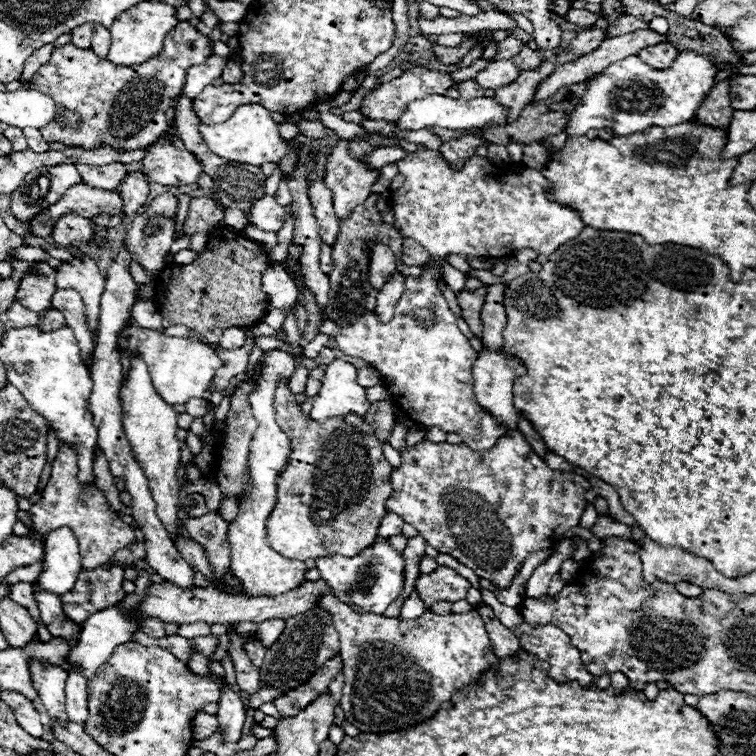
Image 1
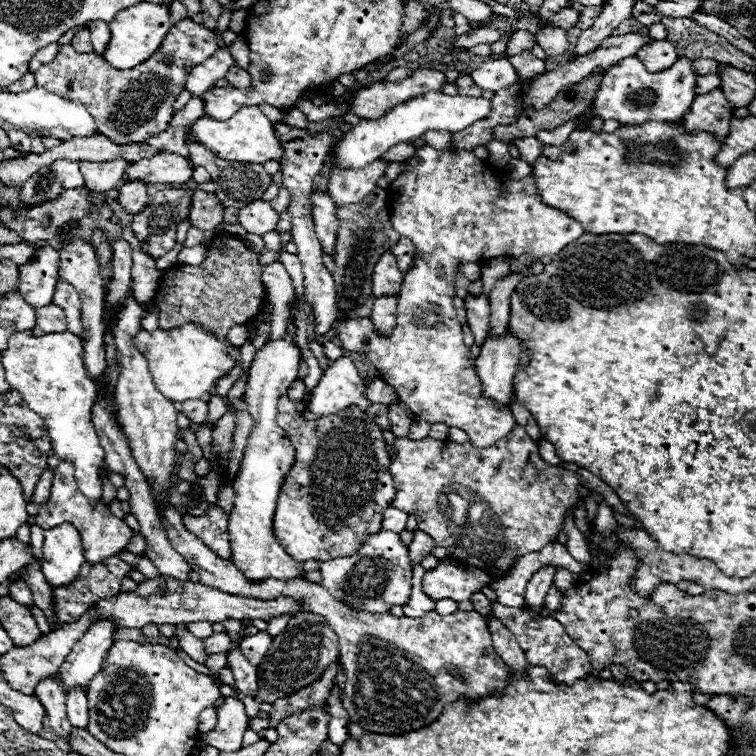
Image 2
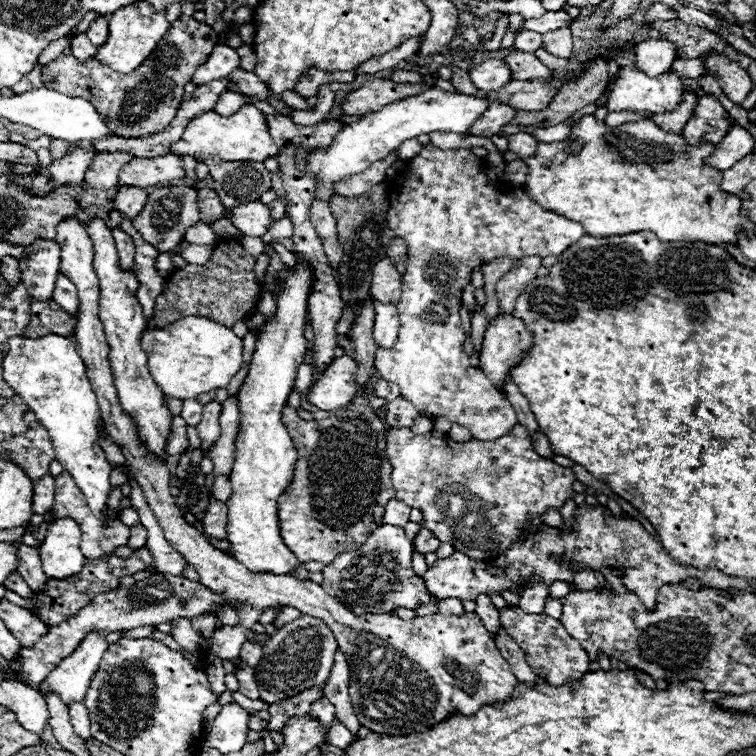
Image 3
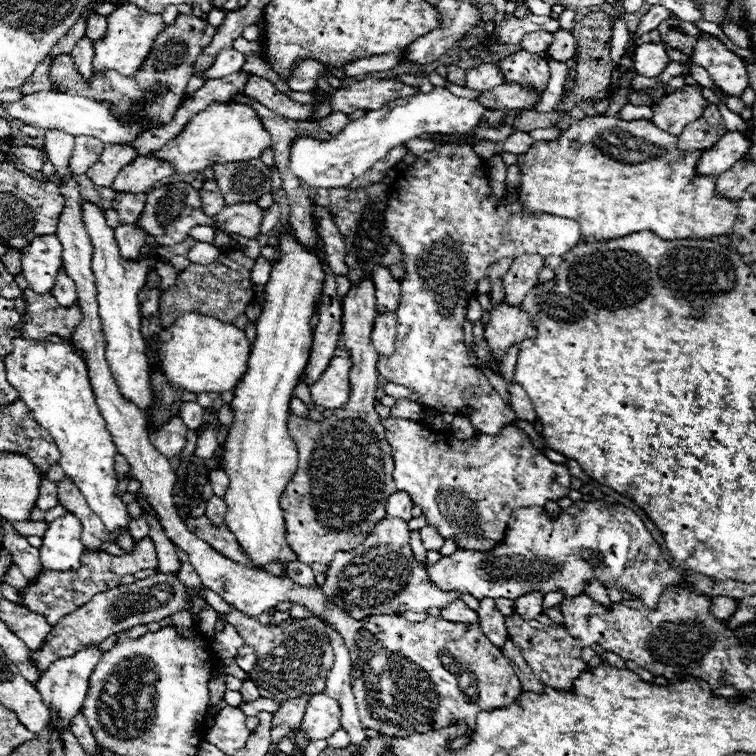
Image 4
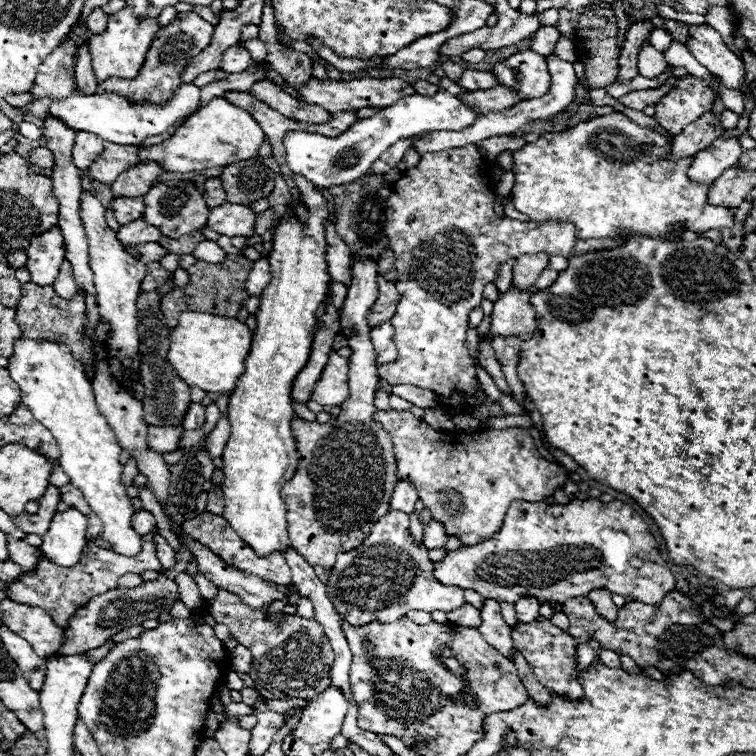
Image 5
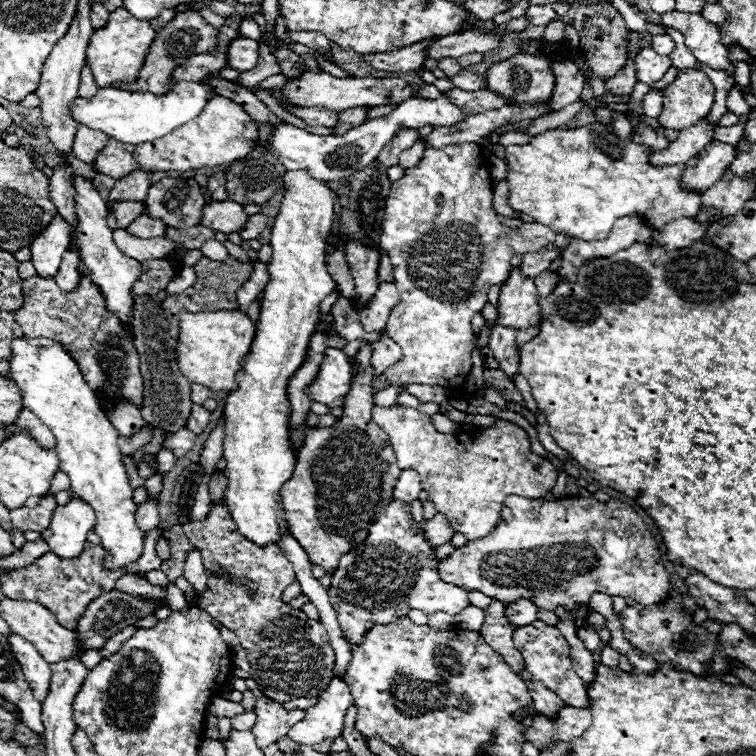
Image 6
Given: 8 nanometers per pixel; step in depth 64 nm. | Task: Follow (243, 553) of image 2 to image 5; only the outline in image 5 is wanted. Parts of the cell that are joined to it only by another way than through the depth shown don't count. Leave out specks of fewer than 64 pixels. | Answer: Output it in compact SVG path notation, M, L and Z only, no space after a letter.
M300 174L294 176L294 182L300 190L302 202L308 210L308 220L306 224L300 224L296 220L296 214L288 214L274 230L274 240L272 240L272 252L268 256L270 262L270 272L272 280L264 288L260 296L260 310L256 314L256 332L254 332L254 342L250 348L250 354L246 358L246 370L238 378L238 384L234 392L230 394L228 402L228 420L230 420L230 438L224 446L224 518L264 558L268 552L284 552L290 546L288 540L288 530L286 530L286 508L280 498L282 486L294 476L296 466L298 466L298 454L296 454L296 438L290 432L290 422L294 418L292 410L292 384L296 380L296 374L306 366L308 356L310 356L310 346L312 346L312 336L314 336L314 324L316 324L316 310L324 302L330 286L330 276L326 270L326 260L324 260L324 222L328 218L328 208L324 196Z

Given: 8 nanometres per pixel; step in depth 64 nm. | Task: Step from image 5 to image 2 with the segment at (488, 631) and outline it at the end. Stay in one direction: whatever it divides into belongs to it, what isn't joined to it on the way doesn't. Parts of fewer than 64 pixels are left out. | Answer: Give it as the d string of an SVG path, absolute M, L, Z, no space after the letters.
M476 592L476 594L472 594L470 602L474 604L474 610L476 610L476 612L480 612L482 616L488 616L488 614L492 614L490 600L488 600L488 598L486 598L482 592Z

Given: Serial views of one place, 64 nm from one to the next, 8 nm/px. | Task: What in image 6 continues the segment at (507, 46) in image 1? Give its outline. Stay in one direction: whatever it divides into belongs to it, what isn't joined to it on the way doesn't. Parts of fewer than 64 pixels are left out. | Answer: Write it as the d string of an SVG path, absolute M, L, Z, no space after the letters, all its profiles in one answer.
M556 20L556 22L550 22L542 34L544 42L560 42L564 38L564 22L562 20Z

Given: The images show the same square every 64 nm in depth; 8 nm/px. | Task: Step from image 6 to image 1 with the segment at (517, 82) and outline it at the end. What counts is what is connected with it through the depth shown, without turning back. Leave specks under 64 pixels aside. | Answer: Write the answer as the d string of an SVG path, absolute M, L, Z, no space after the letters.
M526 44L520 48L520 54L516 54L516 58L512 58L512 62L520 68L520 70L534 70L540 62L542 62L542 58L538 56L538 52L536 50L532 50L532 48L528 48Z

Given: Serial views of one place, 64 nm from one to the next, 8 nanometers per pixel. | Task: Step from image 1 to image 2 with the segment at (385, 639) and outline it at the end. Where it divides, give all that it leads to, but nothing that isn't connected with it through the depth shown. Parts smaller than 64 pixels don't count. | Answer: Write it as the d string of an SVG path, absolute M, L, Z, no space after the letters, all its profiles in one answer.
M170 506L162 514L162 524L172 546L186 558L186 562L200 574L200 584L218 588L226 594L250 596L270 600L278 596L292 596L304 604L304 612L322 614L328 626L340 640L340 662L346 672L344 708L350 722L358 722L366 732L398 734L398 728L424 728L434 722L448 702L460 694L478 700L496 690L504 690L508 680L508 666L500 656L494 656L488 626L480 614L454 612L440 616L428 612L422 618L396 618L392 614L356 612L344 602L332 598L324 588L304 578L290 582L264 580L260 584L248 582L244 574L230 562L220 560L204 542L200 542L182 524L180 512Z

